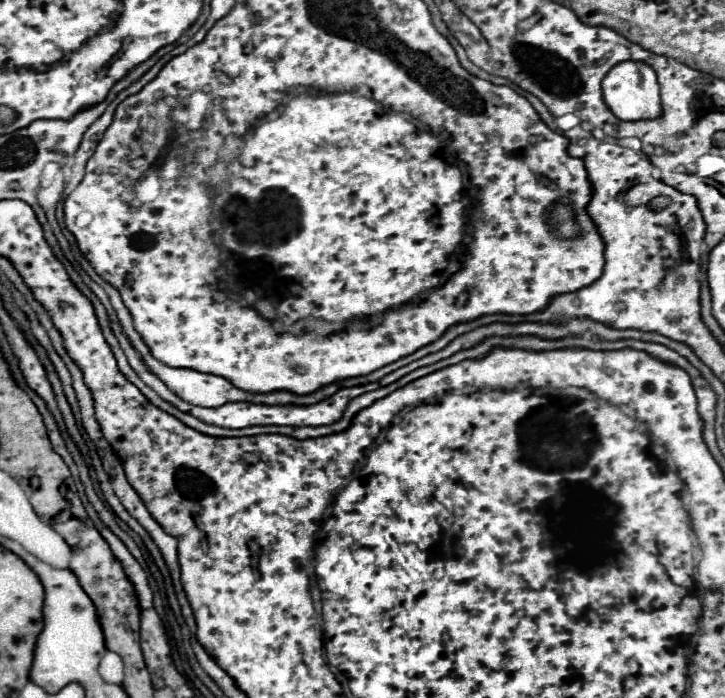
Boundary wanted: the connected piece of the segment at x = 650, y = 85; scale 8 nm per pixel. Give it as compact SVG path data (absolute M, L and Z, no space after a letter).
M625 60L625 62L615 64L603 78L601 88L603 88L603 98L607 96L605 102L609 110L621 120L647 120L647 118L657 118L661 114L657 74L645 62Z

